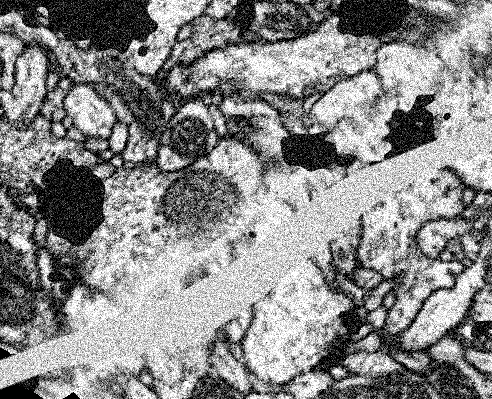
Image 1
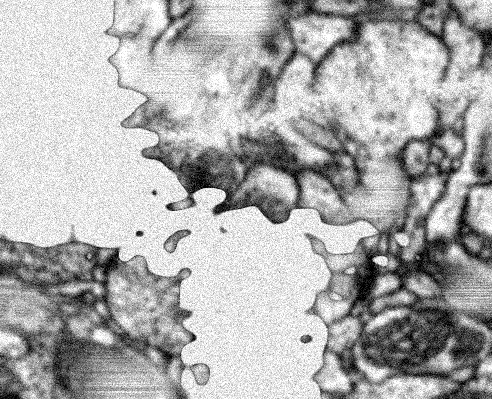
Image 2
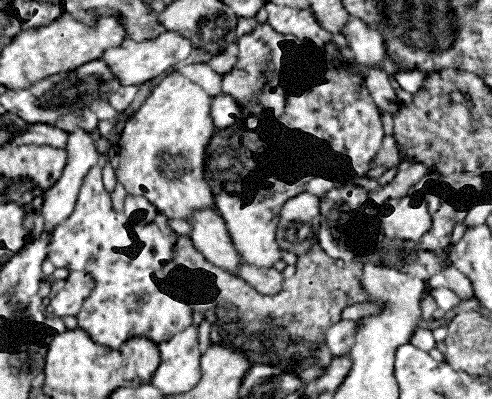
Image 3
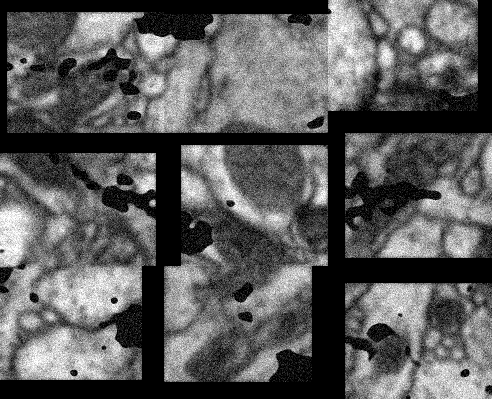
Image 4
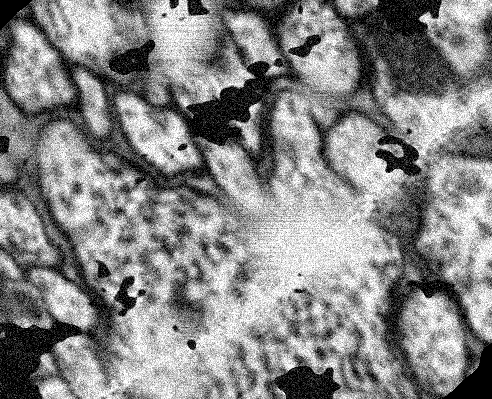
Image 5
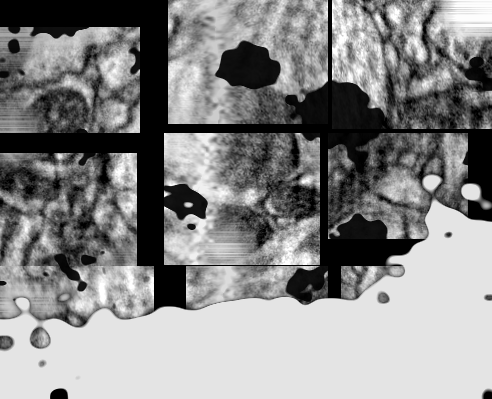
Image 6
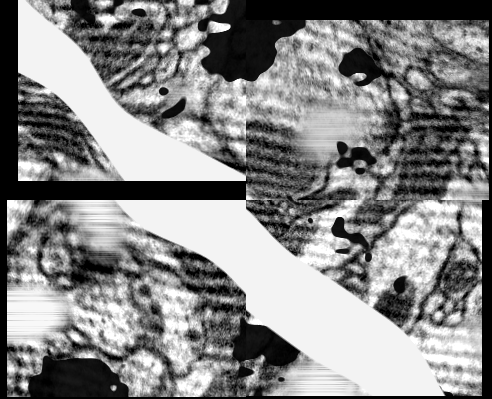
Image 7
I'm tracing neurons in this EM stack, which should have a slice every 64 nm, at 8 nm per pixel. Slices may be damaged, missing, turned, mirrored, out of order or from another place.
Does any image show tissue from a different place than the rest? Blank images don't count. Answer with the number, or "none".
5

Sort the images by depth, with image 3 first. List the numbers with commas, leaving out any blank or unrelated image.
3, 1, 2, 6, 4, 7

